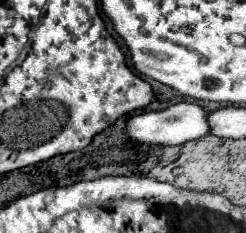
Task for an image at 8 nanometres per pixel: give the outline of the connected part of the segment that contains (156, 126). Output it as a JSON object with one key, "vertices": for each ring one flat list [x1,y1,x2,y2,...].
{"vertices":[[180,102,174,104,166,110,158,110,158,112,144,112,144,114,136,114,128,120,126,124,126,132,132,140,136,140,138,144,164,144,164,146,176,146,176,144,184,144,190,140,198,140,208,136,208,110,198,106,198,104,188,104,188,102]]}

